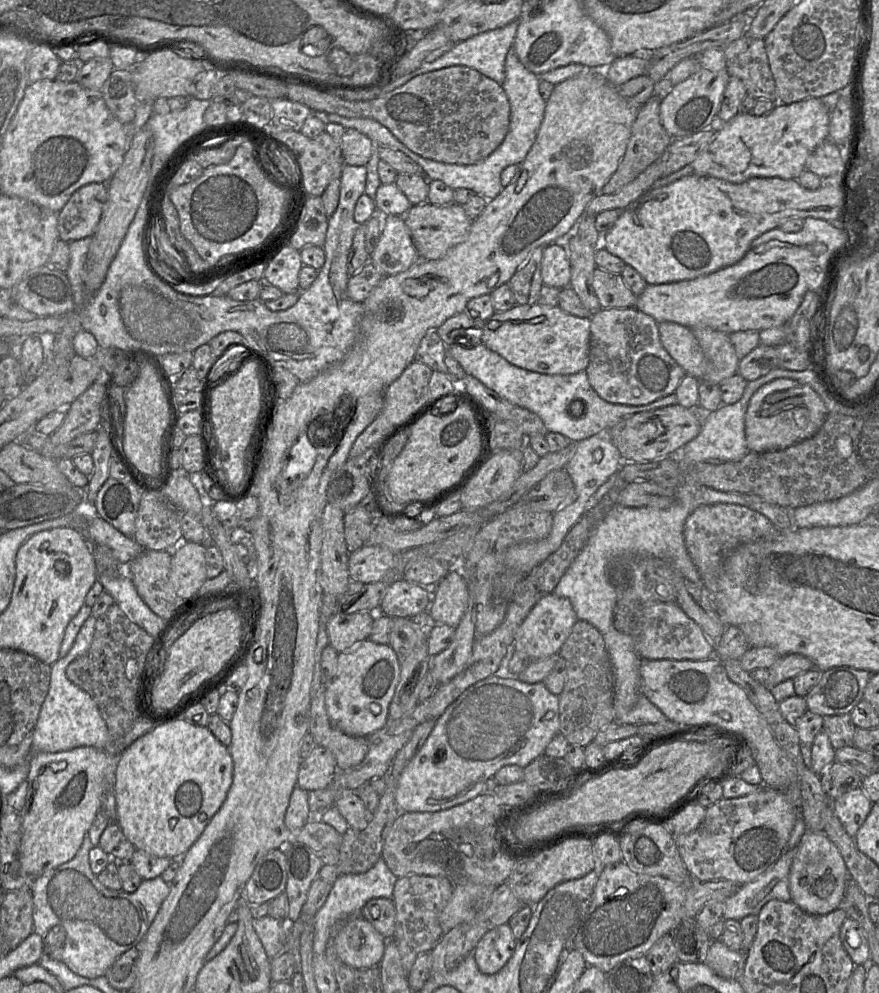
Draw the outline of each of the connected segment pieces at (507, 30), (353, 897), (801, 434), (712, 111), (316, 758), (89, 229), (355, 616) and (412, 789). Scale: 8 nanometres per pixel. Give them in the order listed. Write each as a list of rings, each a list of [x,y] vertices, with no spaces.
[[[517,19],[501,28],[485,31],[475,36],[472,36],[467,40],[458,42],[448,52],[437,58],[435,61],[431,63],[425,63],[409,74],[403,75],[398,78],[394,78],[390,84],[382,88],[382,93],[386,93],[398,88],[418,75],[451,66],[466,66],[473,68],[502,85],[506,77],[506,56],[511,46],[514,44],[514,39],[516,36],[518,25],[519,21]]]
[[[381,857],[376,864],[362,874],[341,874],[336,879],[323,906],[314,918],[313,953],[324,954],[328,939],[338,924],[343,924],[350,916],[357,916],[371,899],[393,899],[397,877],[390,871]]]
[[[789,378],[762,385],[750,398],[745,416],[745,437],[749,451],[781,450],[813,437],[828,415],[820,395],[809,385]]]
[[[701,68],[675,85],[660,104],[660,120],[667,133],[672,138],[682,138],[716,125],[717,113],[729,79],[727,69],[710,71]]]
[[[316,745],[300,764],[297,786],[307,792],[324,789],[337,771],[336,760],[331,751]]]
[[[89,183],[77,189],[57,213],[59,238],[69,243],[91,237],[107,198],[107,183]]]
[[[336,613],[327,624],[329,645],[338,653],[351,649],[356,642],[368,639],[377,613]]]
[[[492,675],[470,686],[452,704],[450,704],[444,713],[436,720],[435,726],[423,744],[422,748],[402,771],[395,793],[395,802],[399,810],[401,812],[407,813],[438,812],[447,810],[454,806],[463,804],[475,798],[479,794],[482,794],[486,780],[494,776],[494,774],[503,766],[515,764],[525,768],[530,762],[544,753],[546,747],[553,739],[553,737],[560,732],[558,696],[559,695],[554,695],[551,693],[543,682],[529,684],[520,681],[517,677],[501,678],[496,675]]]

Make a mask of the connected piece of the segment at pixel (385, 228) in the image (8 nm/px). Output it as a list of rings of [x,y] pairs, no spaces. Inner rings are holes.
[[[383,216],[382,233],[370,262],[383,276],[408,270],[420,259],[403,216]]]

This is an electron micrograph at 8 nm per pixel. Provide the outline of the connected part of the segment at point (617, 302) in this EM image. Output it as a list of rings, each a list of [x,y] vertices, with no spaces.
[[[596,267],[593,272],[593,289],[601,309],[635,308],[638,296],[627,287],[621,274]]]

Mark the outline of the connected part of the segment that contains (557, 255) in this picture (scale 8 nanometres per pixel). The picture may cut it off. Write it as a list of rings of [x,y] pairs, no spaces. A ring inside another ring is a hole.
[[[564,241],[544,247],[541,261],[541,278],[545,286],[559,289],[570,286],[571,266]]]

